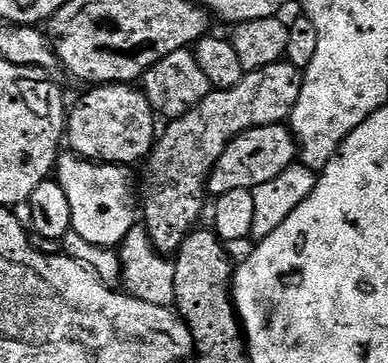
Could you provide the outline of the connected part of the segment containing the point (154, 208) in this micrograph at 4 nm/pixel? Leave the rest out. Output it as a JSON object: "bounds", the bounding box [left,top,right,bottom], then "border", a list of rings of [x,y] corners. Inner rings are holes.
{"bounds":[137,61,301,257],"border":[[[280,61],[273,65],[265,65],[265,69],[257,69],[256,71],[248,71],[244,74],[241,81],[237,81],[237,85],[233,85],[229,89],[220,91],[218,89],[212,90],[211,94],[206,95],[198,105],[193,108],[188,115],[183,115],[179,119],[172,119],[166,124],[167,128],[162,128],[161,134],[156,138],[155,145],[151,149],[150,155],[147,156],[145,162],[142,164],[143,167],[143,180],[138,180],[137,183],[137,195],[141,200],[141,223],[142,226],[147,228],[147,235],[151,238],[151,244],[154,245],[155,250],[160,255],[167,257],[172,253],[178,251],[179,246],[185,241],[185,237],[191,234],[192,231],[196,230],[197,224],[195,223],[199,219],[199,214],[204,214],[205,203],[203,207],[203,195],[205,196],[205,180],[208,175],[211,174],[211,166],[221,157],[221,153],[227,148],[228,143],[231,142],[235,136],[242,133],[242,131],[248,131],[254,127],[264,127],[265,125],[273,125],[274,123],[283,123],[284,121],[290,120],[291,110],[293,105],[297,105],[297,97],[299,96],[299,84],[301,82],[301,71],[300,68],[293,66],[293,64],[286,61]]]}

